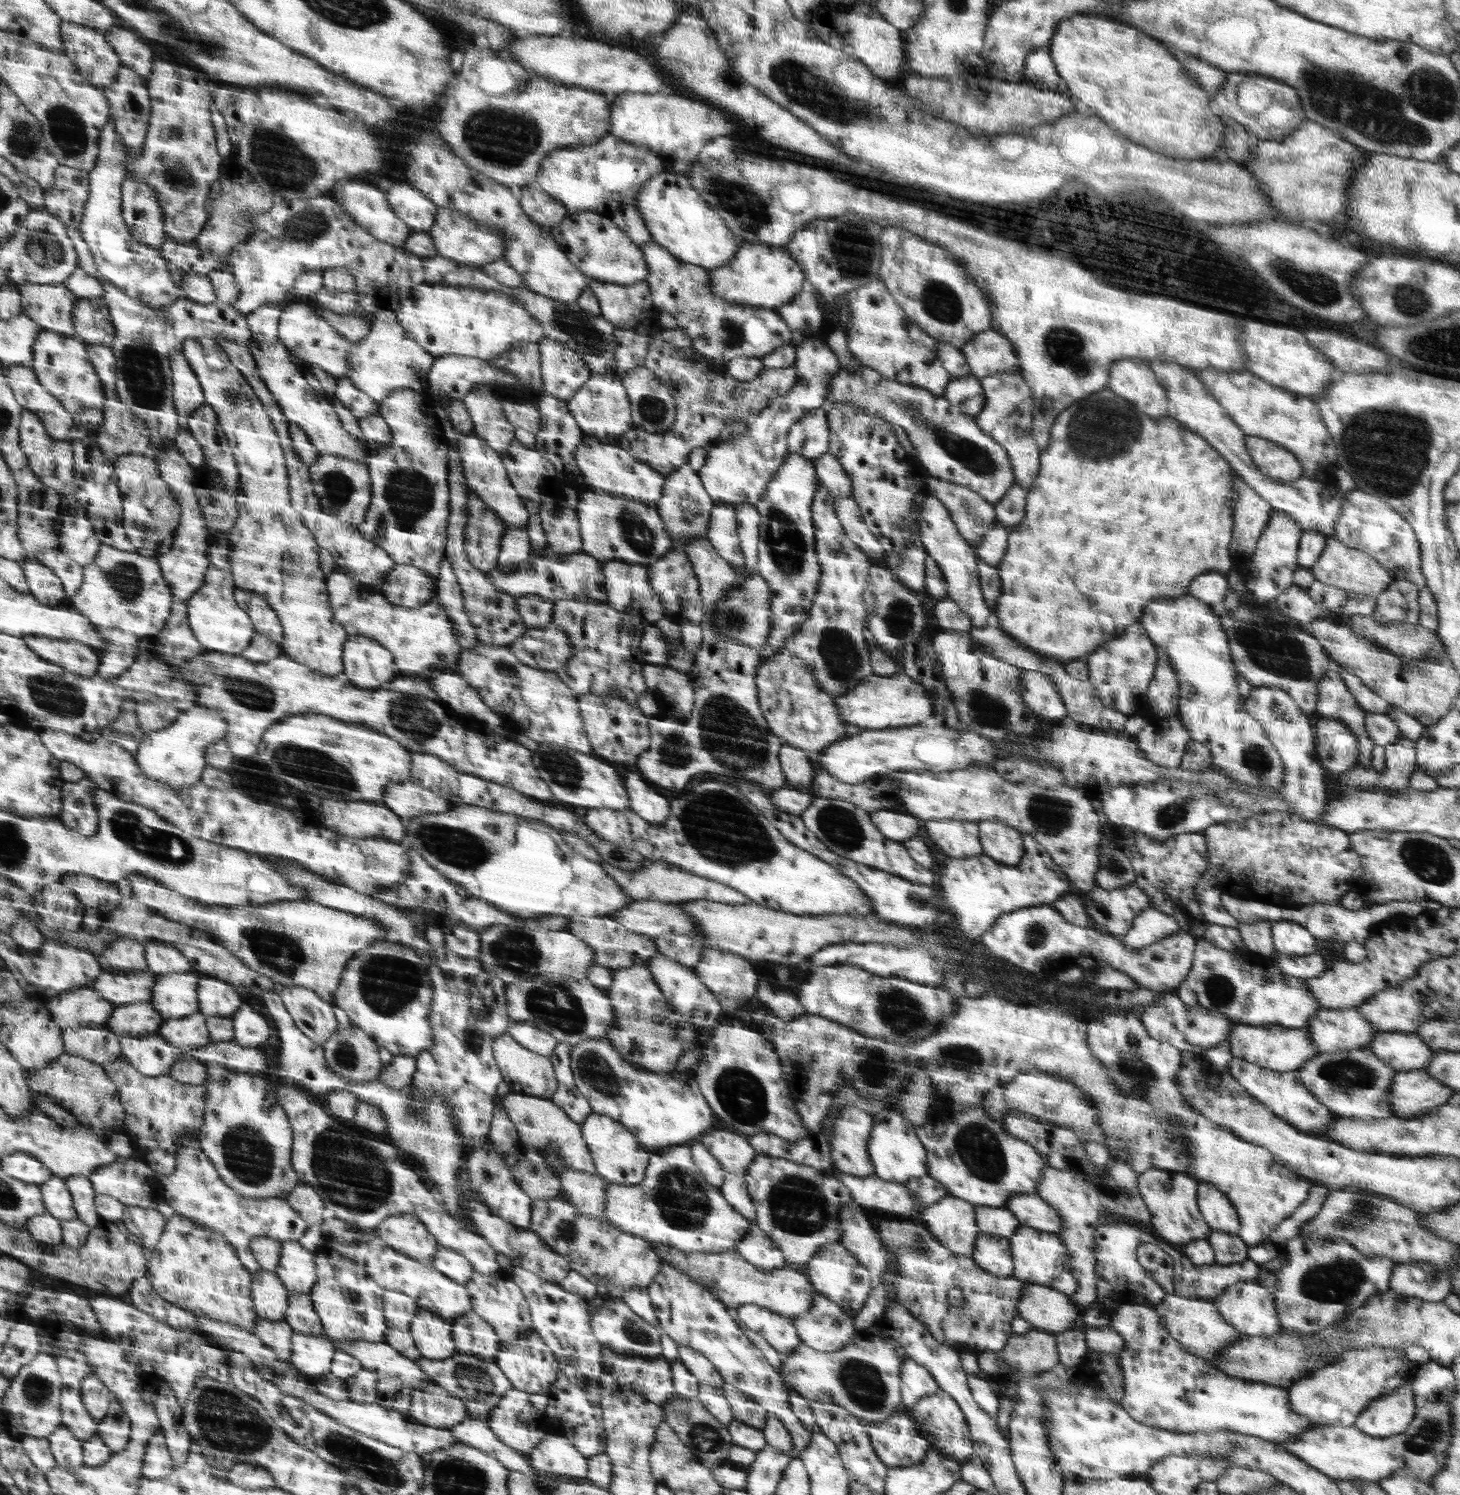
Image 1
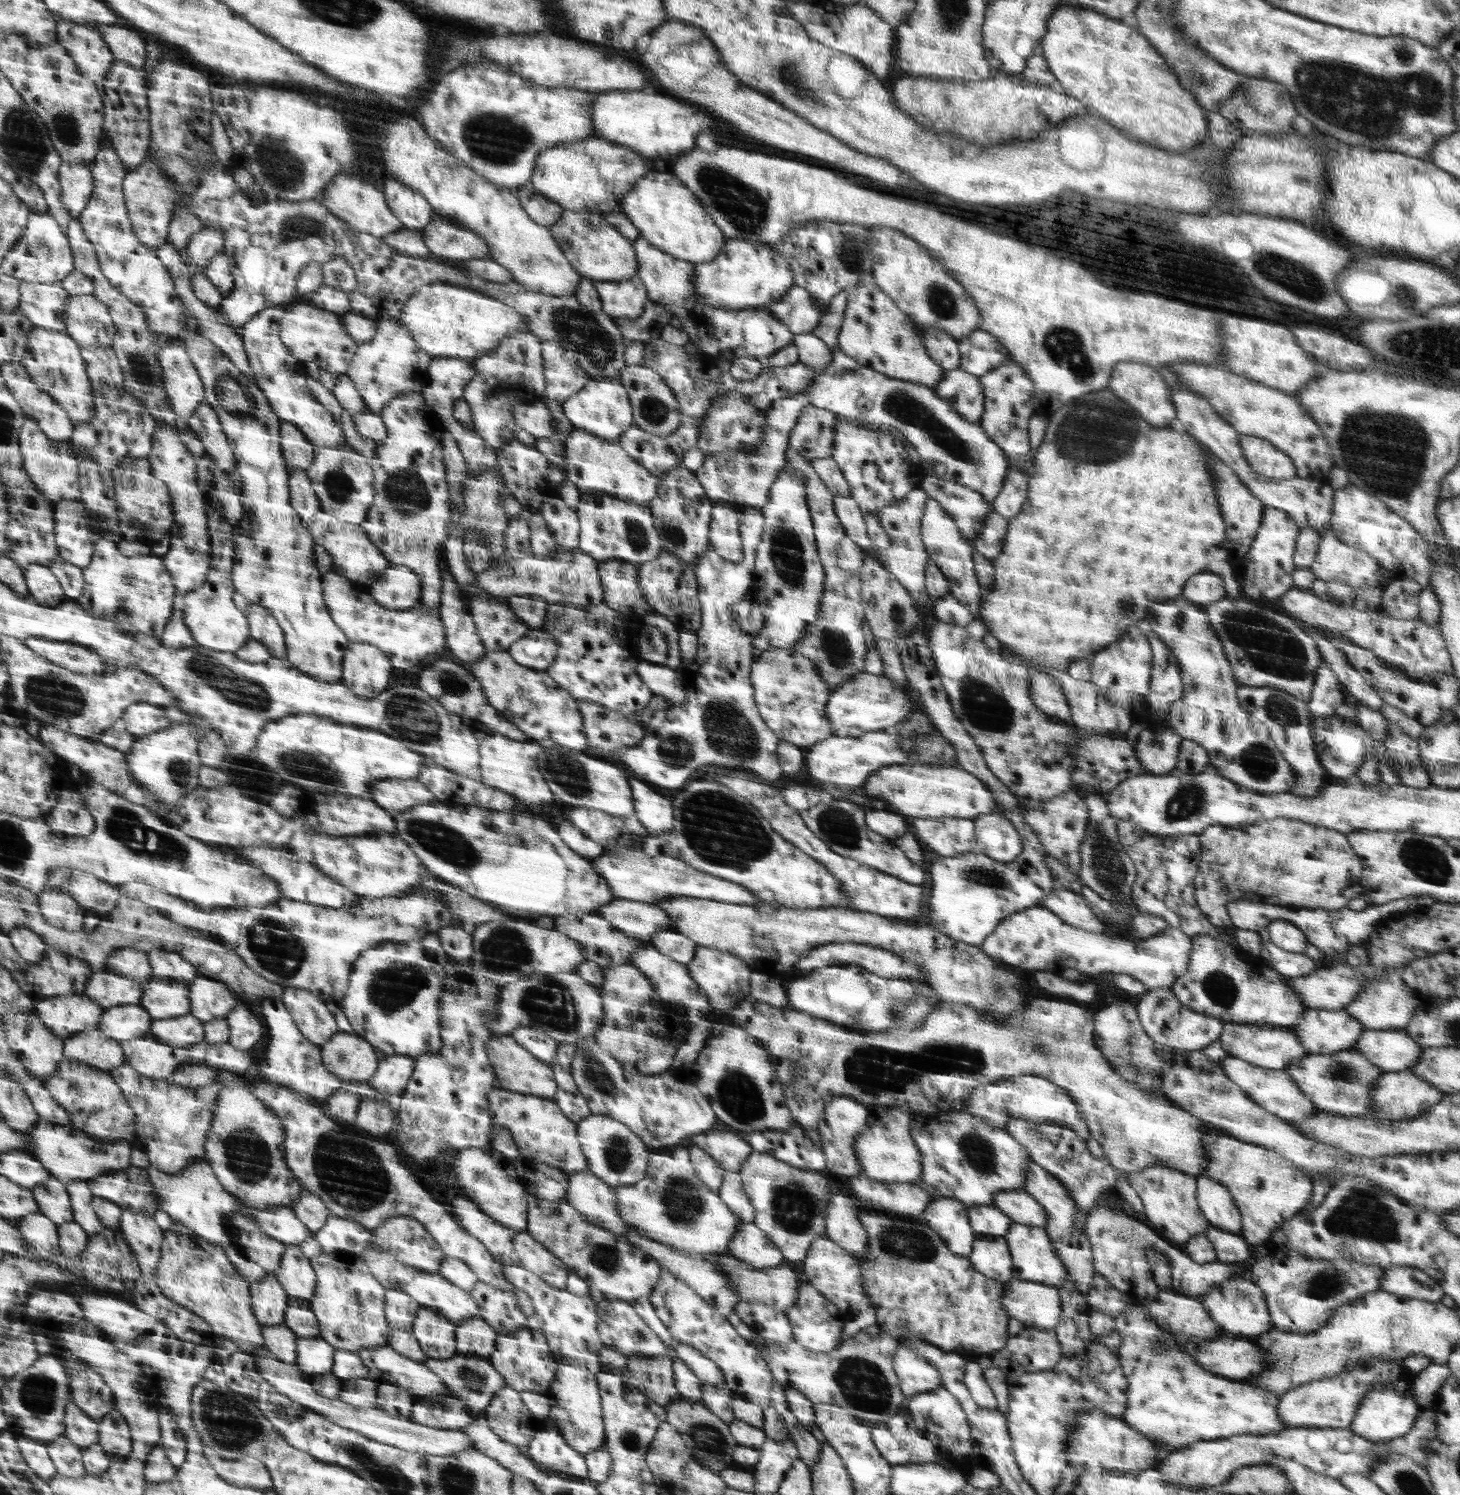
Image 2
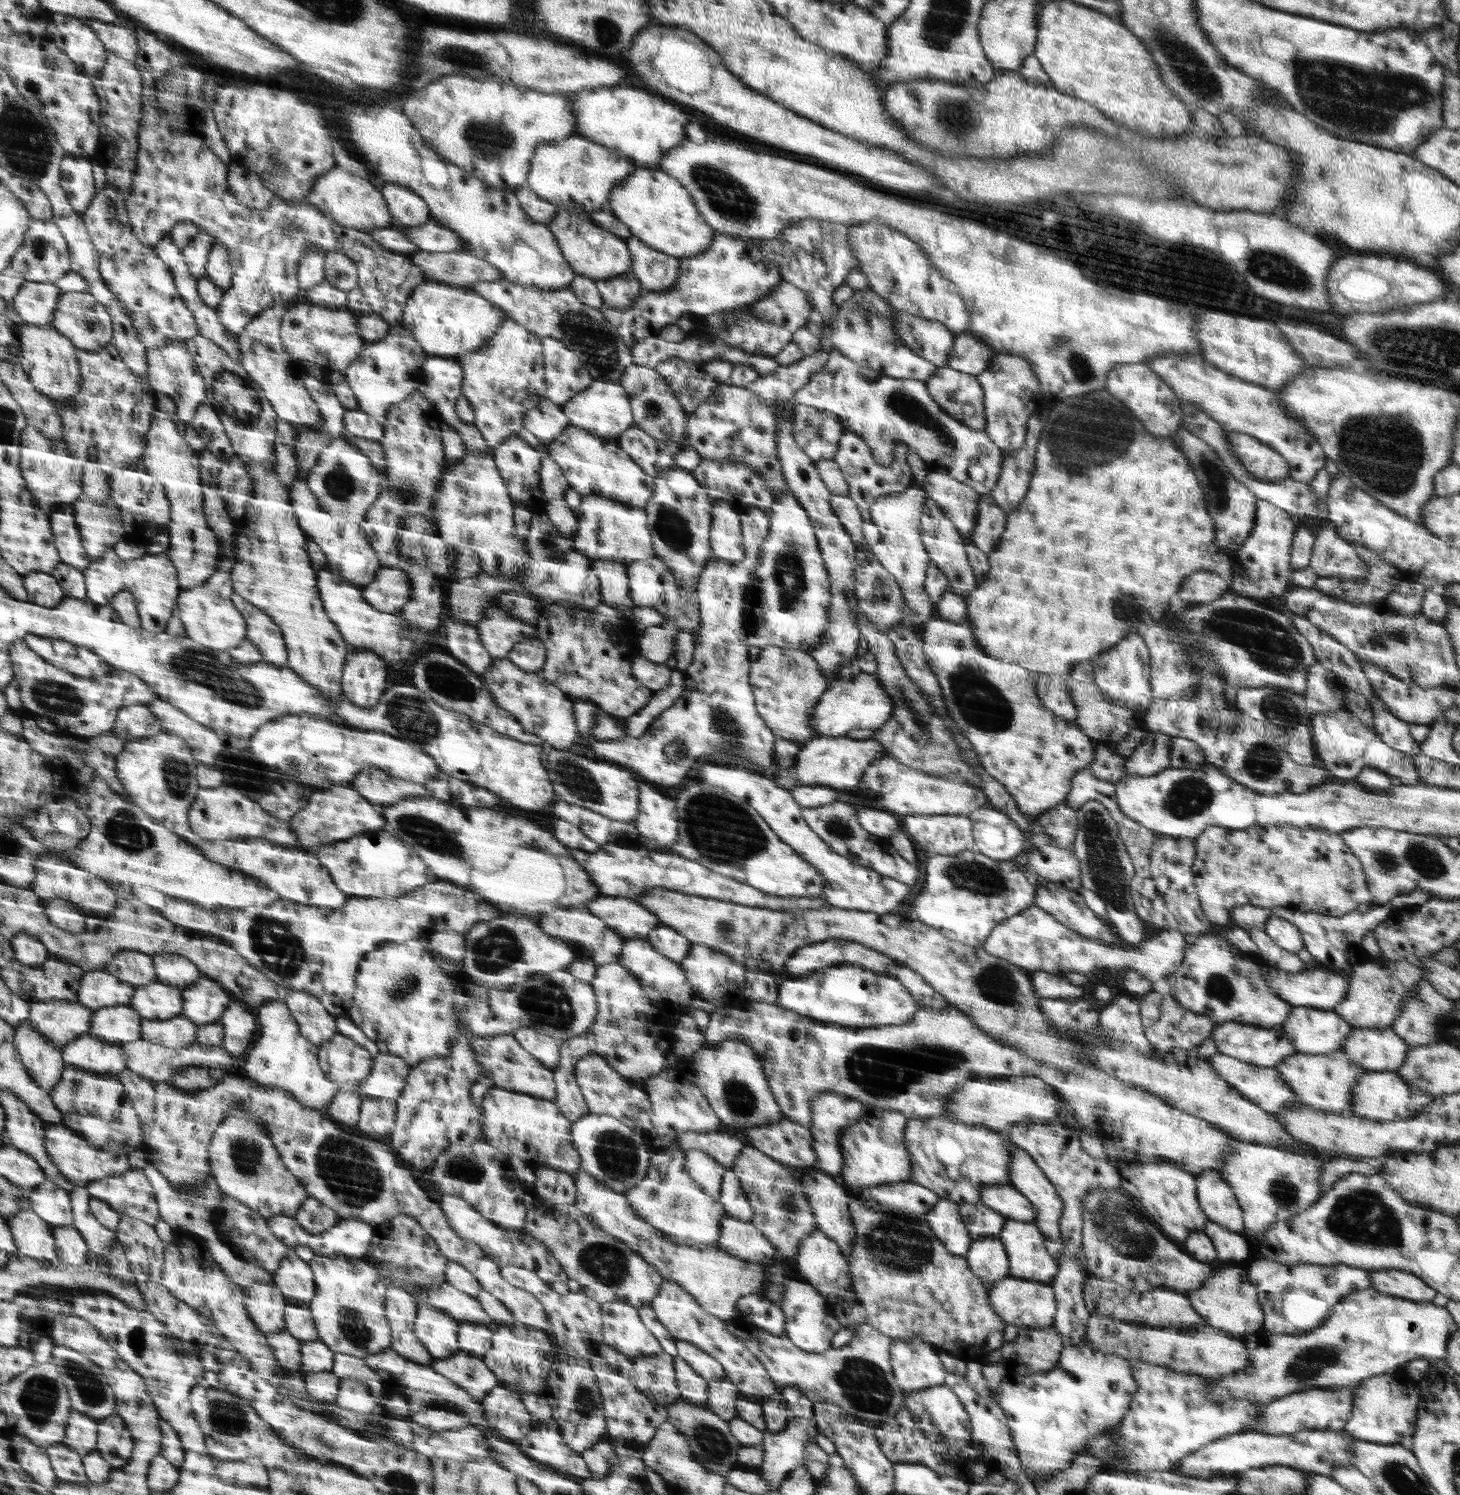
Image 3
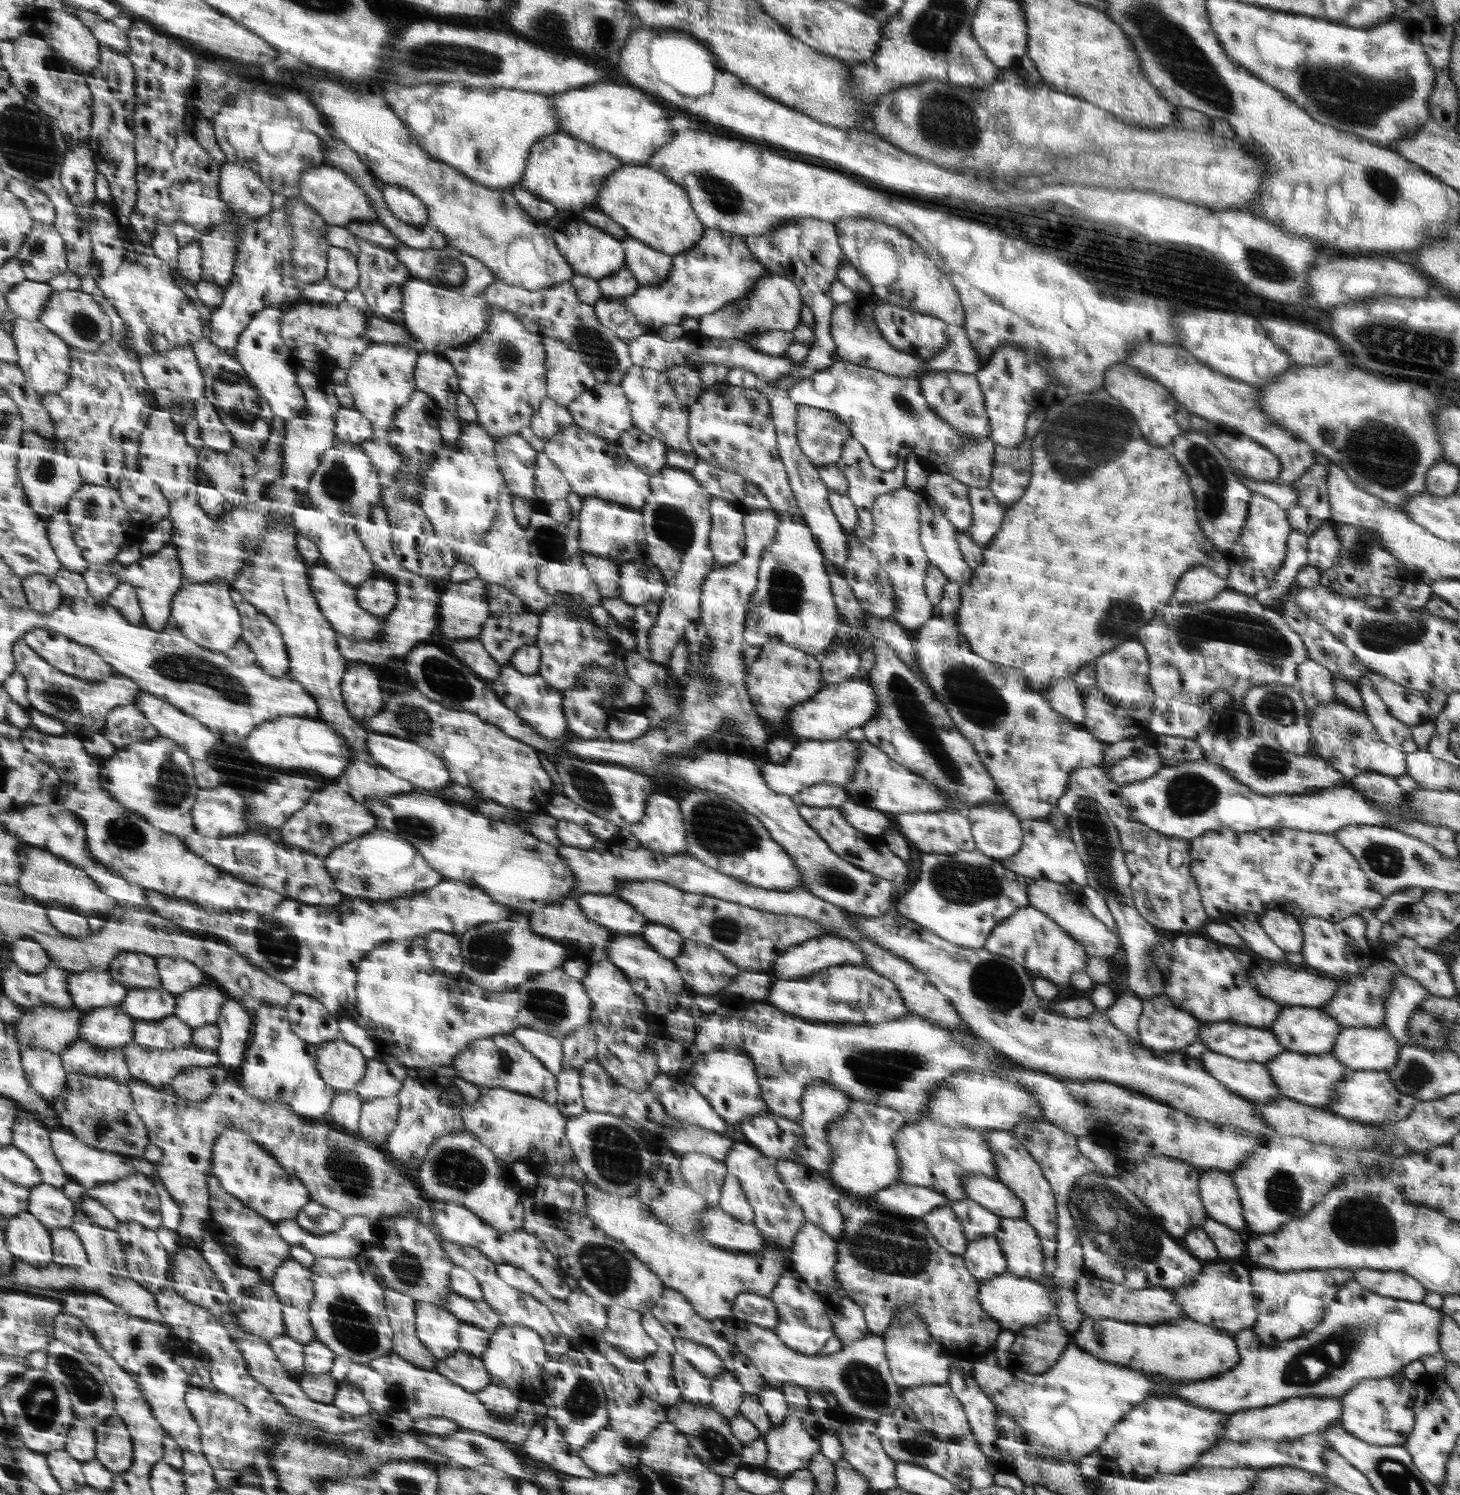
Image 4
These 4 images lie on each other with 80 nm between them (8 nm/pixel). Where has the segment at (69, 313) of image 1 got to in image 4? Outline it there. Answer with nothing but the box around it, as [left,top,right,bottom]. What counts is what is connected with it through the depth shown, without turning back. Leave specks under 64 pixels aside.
[7,280,57,321]

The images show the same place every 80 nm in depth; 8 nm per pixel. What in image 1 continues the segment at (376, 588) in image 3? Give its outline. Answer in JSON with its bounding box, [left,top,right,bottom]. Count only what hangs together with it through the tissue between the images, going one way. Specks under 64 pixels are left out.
[379,565,438,608]

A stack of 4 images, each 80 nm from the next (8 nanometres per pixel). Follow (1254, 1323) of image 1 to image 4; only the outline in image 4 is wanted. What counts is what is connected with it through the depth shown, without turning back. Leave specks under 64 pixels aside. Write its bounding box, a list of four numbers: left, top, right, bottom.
[1171,1262,1257,1334]

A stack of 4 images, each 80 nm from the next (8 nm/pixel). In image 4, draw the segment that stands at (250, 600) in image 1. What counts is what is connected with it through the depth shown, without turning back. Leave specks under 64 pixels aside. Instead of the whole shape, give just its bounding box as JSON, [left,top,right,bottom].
[232,588,290,678]

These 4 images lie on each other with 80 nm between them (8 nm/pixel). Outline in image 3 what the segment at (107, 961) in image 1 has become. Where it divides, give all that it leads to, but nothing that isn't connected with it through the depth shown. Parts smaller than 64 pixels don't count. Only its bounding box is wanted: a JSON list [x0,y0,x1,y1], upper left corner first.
[107,950,159,988]

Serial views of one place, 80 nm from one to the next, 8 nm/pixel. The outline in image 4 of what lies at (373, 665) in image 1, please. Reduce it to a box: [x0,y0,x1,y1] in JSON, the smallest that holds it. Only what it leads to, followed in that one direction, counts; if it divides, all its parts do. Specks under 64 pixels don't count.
[341,663,382,720]

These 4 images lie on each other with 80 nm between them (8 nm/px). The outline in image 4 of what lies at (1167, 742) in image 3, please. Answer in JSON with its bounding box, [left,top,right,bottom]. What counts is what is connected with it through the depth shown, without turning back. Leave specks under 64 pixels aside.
[1109,744,1165,787]

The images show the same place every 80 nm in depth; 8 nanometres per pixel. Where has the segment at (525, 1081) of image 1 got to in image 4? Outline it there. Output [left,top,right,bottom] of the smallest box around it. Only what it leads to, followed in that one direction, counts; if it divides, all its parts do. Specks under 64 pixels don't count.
[452,1035,557,1103]

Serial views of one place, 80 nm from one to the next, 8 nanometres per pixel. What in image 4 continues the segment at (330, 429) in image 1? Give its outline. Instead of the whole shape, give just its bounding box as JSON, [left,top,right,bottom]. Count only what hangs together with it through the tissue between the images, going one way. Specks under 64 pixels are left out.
[234,307,306,421]

